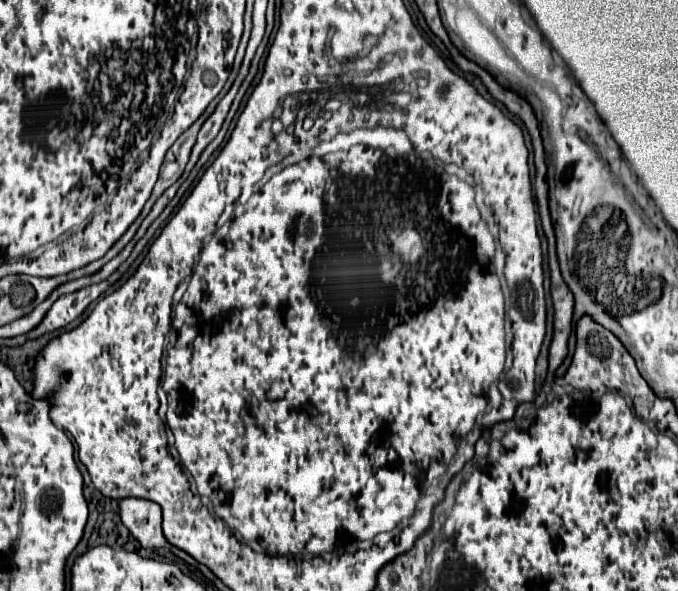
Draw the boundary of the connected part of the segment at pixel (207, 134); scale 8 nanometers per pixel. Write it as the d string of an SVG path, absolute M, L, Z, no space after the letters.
M220 100L220 104L218 104L216 110L214 110L214 114L204 122L204 126L202 126L200 132L198 132L196 146L194 146L194 150L192 150L192 160L198 160L198 156L202 154L202 150L216 138L216 134L218 134L220 128L222 128L222 122L224 122L224 118L226 118L226 114L228 114L228 110L230 110L230 104L232 104L232 100Z

